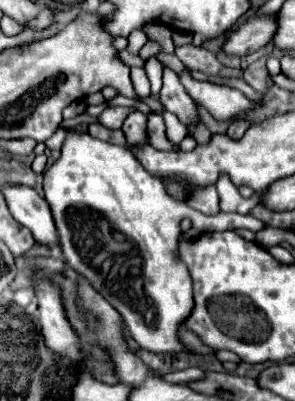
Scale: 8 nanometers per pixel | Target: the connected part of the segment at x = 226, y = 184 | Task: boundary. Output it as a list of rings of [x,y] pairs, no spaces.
[[[220,175],[220,179],[216,181],[216,191],[220,197],[220,211],[234,211],[234,213],[248,213],[252,207],[256,207],[261,202],[262,195],[266,193],[266,189],[256,191],[250,199],[244,199],[238,189],[232,185],[232,181],[228,179],[228,175]]]

